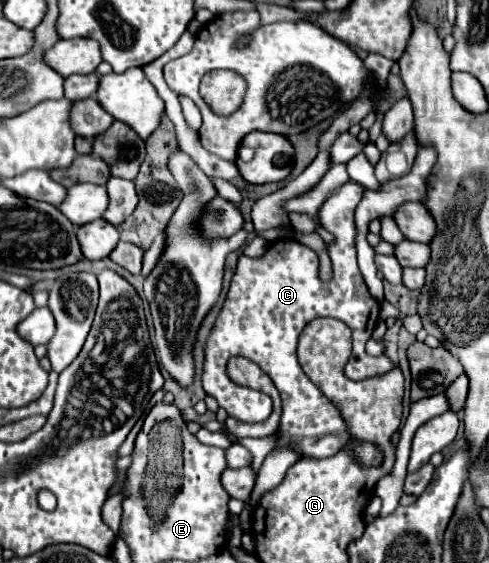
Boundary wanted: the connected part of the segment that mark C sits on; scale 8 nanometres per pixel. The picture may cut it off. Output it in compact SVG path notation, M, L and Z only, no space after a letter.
M345 183L339 191L335 191L335 195L331 195L331 199L327 199L327 203L323 203L319 211L321 227L331 231L337 239L333 245L329 245L333 271L329 281L319 279L319 257L315 251L293 239L273 241L267 253L257 259L241 255L225 305L207 341L203 365L205 393L215 397L219 407L223 407L229 417L241 421L257 419L257 393L233 383L225 373L227 359L233 355L255 361L273 379L283 401L281 423L277 429L279 439L275 449L291 447L299 453L299 457L327 459L351 443L347 423L339 409L321 393L317 385L311 383L297 361L297 339L307 323L317 317L335 317L351 327L352 352L345 365L345 375L353 381L385 375L397 367L389 357L371 357L365 351L365 343L377 325L381 303L369 293L357 267L353 213L361 197L361 185Z

